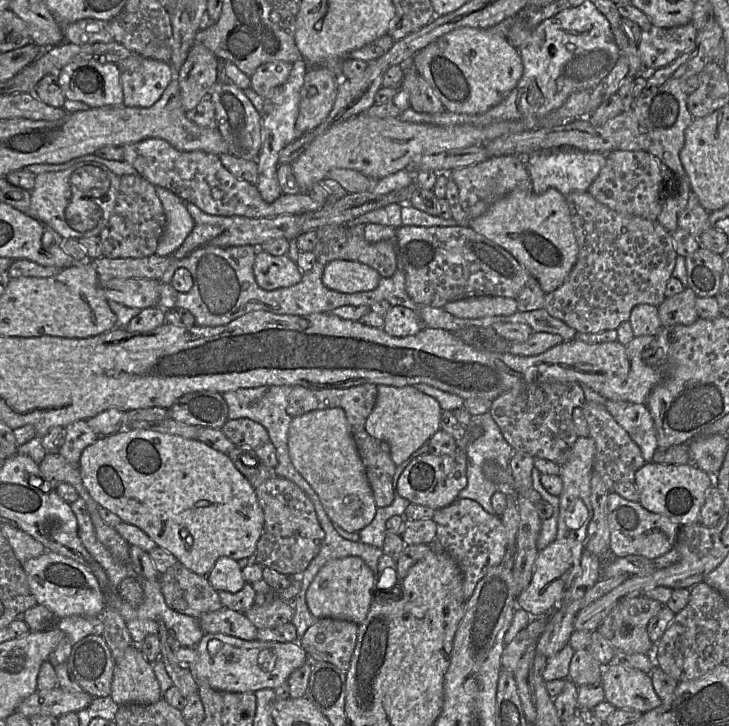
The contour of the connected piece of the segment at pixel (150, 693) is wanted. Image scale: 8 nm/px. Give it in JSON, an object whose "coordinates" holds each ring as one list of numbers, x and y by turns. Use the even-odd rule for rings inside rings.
{"coordinates":[[129,646,122,658,115,661,110,696,119,704,149,705,163,698,159,682,139,646]]}

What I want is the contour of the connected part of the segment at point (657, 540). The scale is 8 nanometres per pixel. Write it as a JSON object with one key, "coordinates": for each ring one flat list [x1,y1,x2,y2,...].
{"coordinates":[[615,492,608,493,608,528,610,530,610,551,613,557,641,555,658,558,671,551,676,544,680,524,670,518,645,509,639,502,622,498]]}

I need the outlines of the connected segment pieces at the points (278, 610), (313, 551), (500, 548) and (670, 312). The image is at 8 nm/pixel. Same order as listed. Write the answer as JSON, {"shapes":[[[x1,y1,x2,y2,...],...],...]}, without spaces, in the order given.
{"shapes":[[[276,598,268,605,252,606,245,615,257,629,268,629,292,623,294,608,291,602]],[[279,476,267,480,255,490,265,523,252,562,289,577,301,576,319,553,325,539,313,503,295,483]],[[456,499,448,506,435,510,432,520,437,528,434,547,449,554,459,566,464,577,463,596,466,602,488,569,505,561,505,527,497,514,489,514,478,502,471,499]],[[689,287,676,295,666,297,657,307,662,327,693,324,699,318,695,307,696,298,697,295]]]}

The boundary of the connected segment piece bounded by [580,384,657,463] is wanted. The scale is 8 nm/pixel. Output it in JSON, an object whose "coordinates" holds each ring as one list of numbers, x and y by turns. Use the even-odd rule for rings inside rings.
{"coordinates":[[580,384,585,400,606,407,616,422,629,434,639,446,646,463,653,462,657,450,657,431,653,418,645,404,612,401,602,397,586,385]]}

